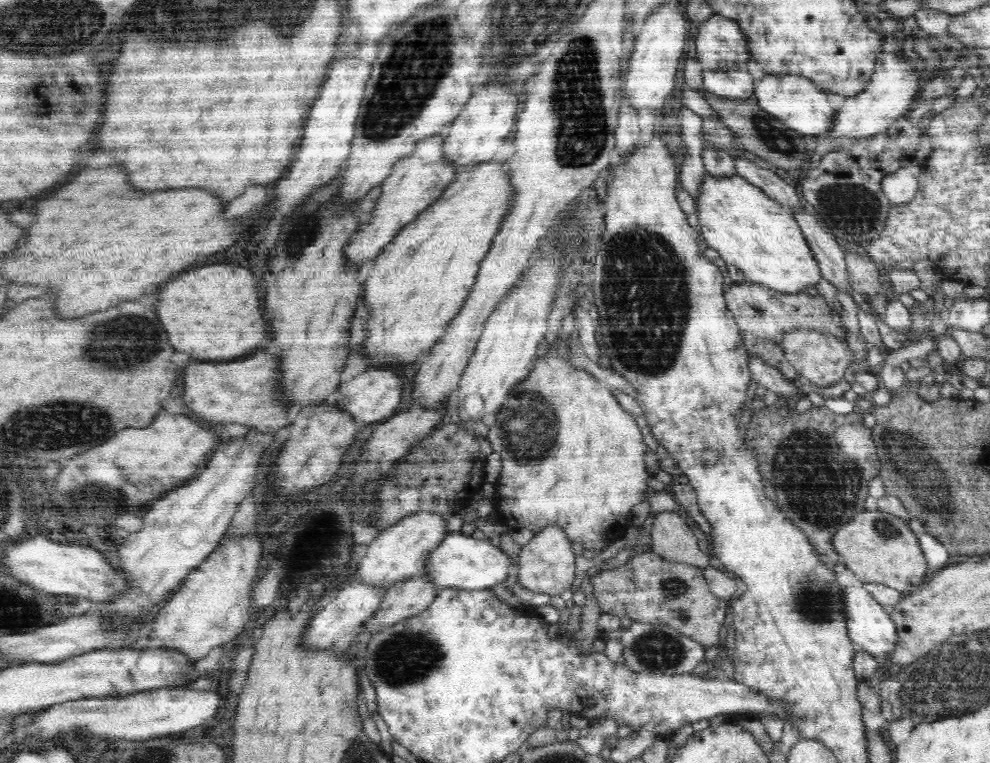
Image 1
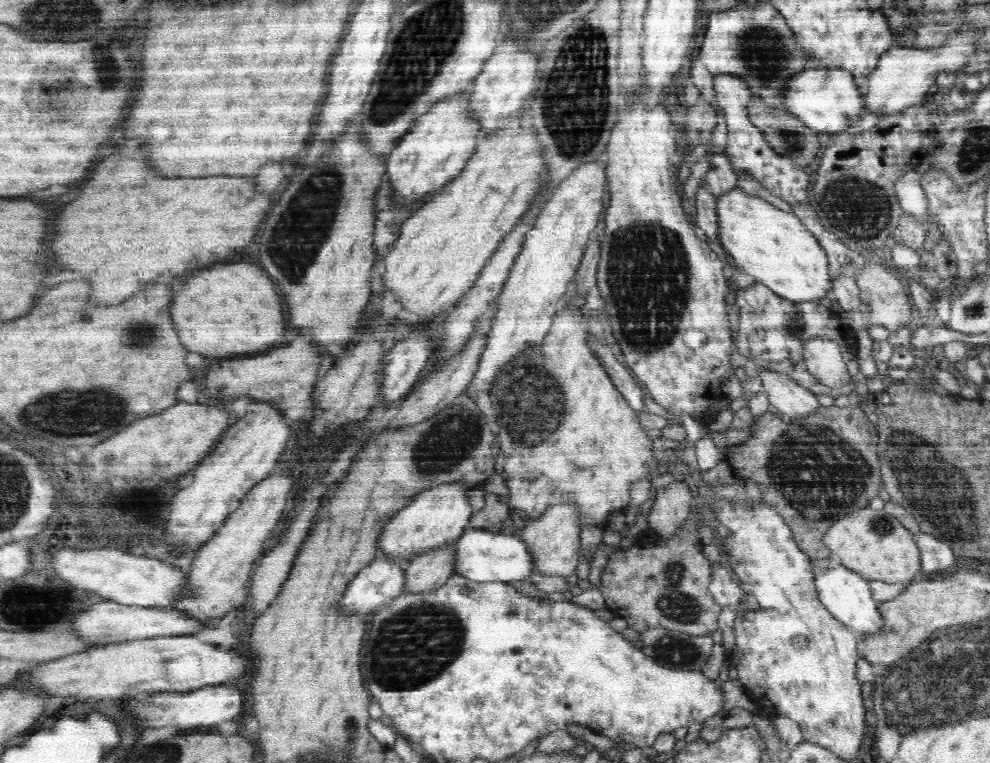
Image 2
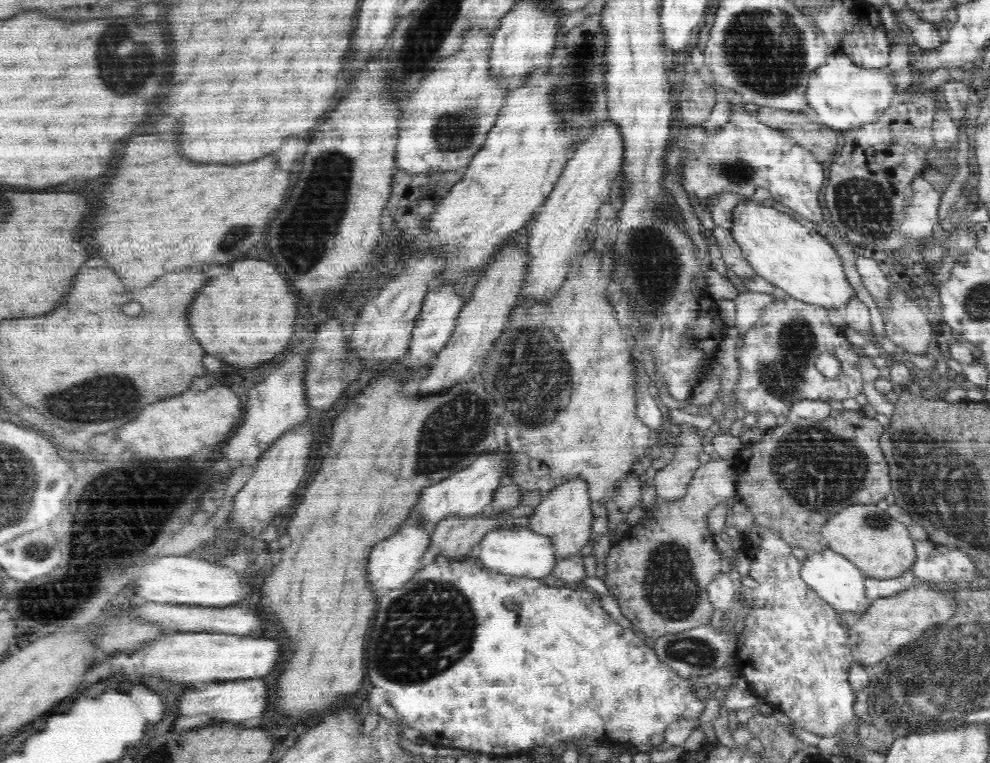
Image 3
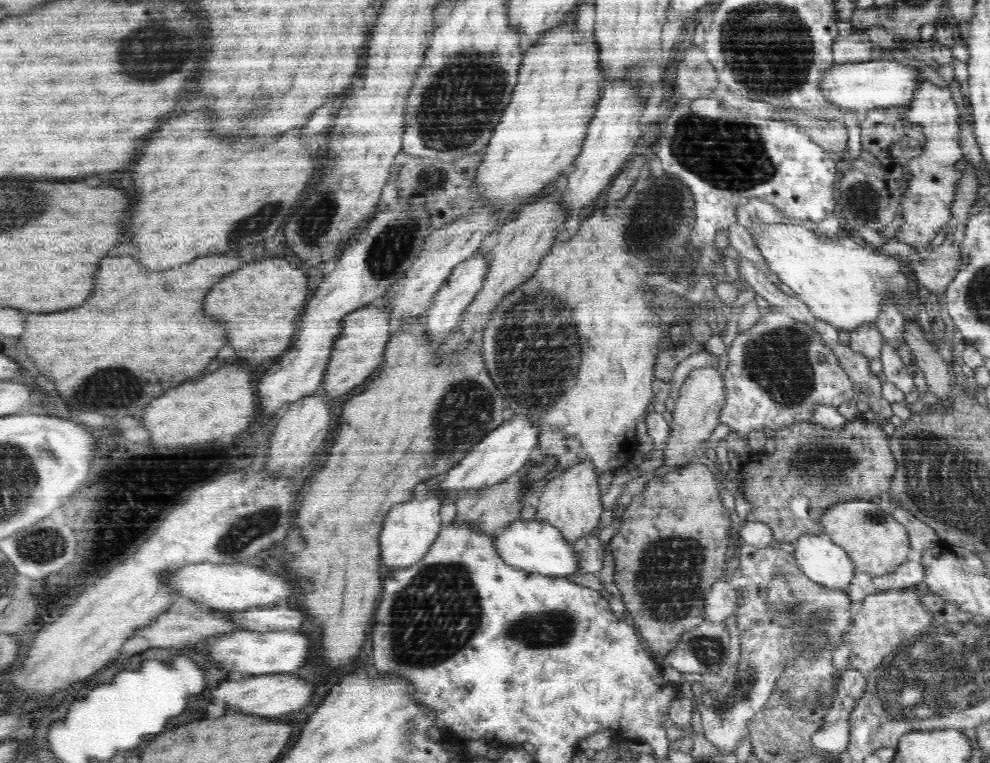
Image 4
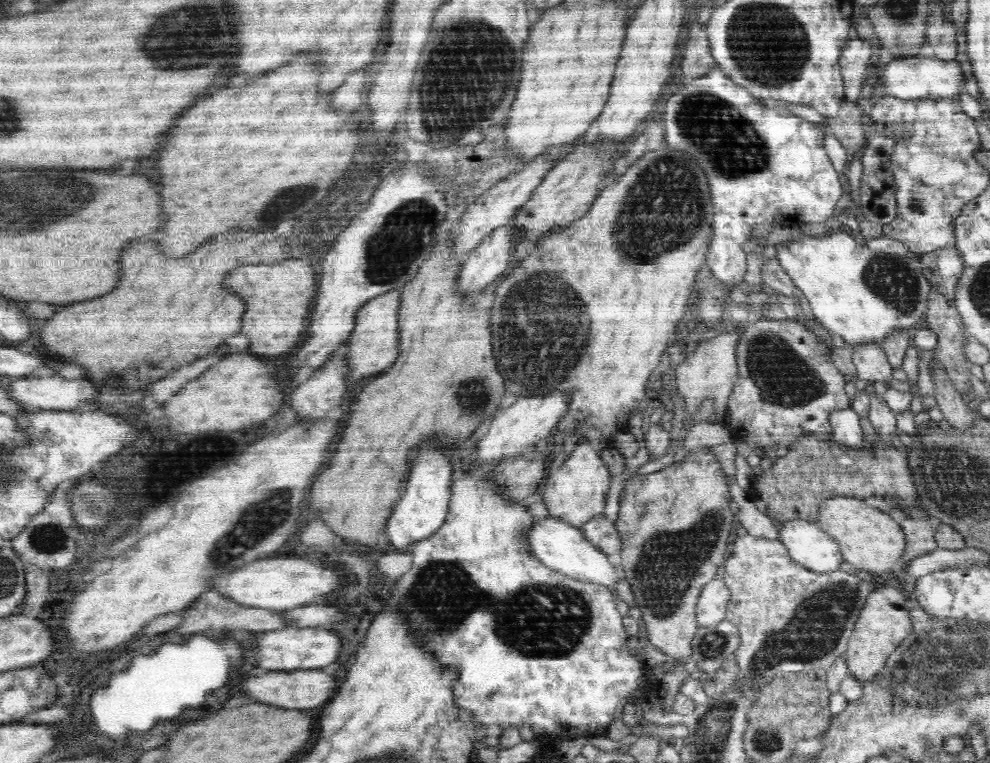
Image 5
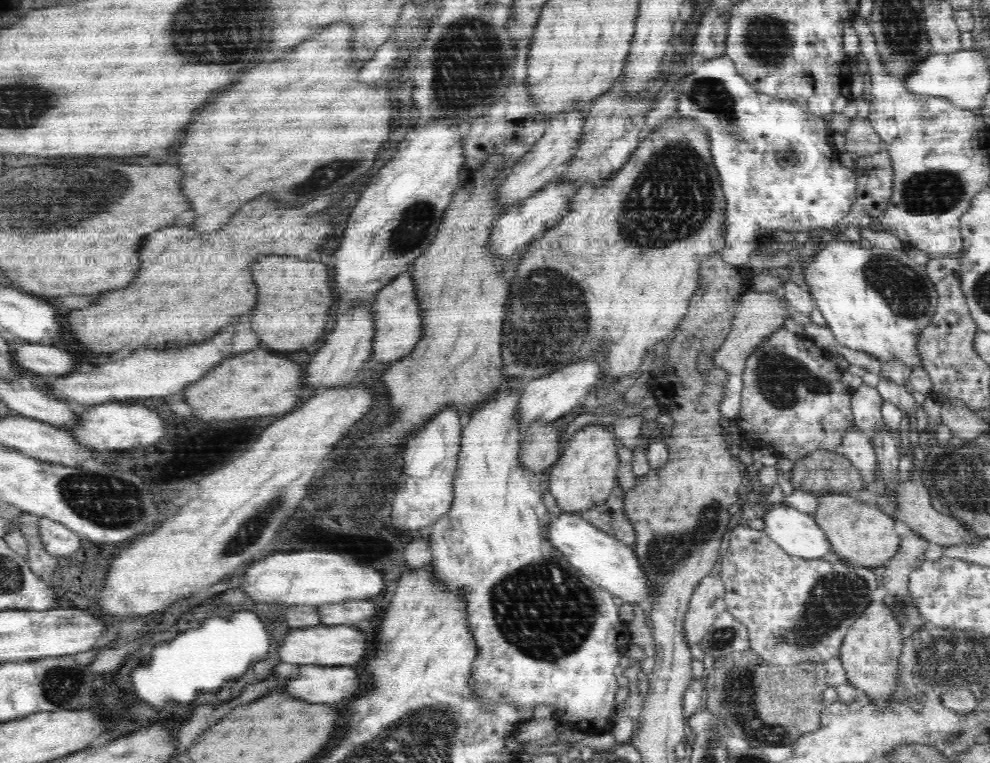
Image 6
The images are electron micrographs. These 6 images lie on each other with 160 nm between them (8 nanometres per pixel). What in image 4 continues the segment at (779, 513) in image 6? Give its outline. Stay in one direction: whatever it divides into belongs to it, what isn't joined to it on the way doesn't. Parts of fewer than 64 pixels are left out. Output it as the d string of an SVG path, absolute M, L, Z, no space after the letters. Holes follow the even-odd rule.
M825 533L798 537L794 556L800 570L830 590L848 590L856 572L848 554Z

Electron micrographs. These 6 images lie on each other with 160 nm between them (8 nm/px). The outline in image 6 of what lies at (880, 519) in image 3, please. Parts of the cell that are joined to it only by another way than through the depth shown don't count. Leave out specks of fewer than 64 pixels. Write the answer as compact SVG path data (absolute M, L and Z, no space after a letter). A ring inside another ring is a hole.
M835 492L820 497L813 517L826 533L832 552L856 567L884 567L899 552L901 536L894 531L895 520L883 514L878 506L865 503L854 495Z

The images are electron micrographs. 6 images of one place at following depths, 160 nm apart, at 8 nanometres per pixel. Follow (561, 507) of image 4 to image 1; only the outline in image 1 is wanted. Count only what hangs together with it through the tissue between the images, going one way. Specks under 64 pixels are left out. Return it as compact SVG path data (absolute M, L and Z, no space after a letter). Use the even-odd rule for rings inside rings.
M548 526L538 531L531 541L522 548L518 560L518 580L530 592L543 592L548 596L560 596L572 587L576 572L572 541L564 533L564 528Z

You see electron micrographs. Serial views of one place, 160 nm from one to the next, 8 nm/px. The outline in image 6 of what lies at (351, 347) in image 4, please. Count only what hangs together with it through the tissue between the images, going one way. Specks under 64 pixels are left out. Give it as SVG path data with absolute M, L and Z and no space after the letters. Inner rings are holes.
M410 271L396 276L377 292L374 298L375 337L368 365L392 364L412 352L423 335L420 311Z

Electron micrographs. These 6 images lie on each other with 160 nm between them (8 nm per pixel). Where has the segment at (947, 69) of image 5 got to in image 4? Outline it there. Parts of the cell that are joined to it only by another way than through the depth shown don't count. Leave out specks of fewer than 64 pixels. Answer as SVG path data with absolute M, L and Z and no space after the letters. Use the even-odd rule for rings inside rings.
M880 58L861 63L835 64L823 80L822 91L827 101L835 103L843 114L855 112L864 118L874 108L908 105L914 98L915 90L925 82L916 79L916 70L912 66L902 66L897 61Z

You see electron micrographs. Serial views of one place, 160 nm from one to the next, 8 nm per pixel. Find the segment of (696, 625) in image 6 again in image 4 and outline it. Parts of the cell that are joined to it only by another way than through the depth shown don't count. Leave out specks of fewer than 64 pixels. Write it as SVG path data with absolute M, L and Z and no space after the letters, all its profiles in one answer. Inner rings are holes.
M716 581L708 590L704 604L704 618L710 622L724 622L736 608L736 591L730 582Z

